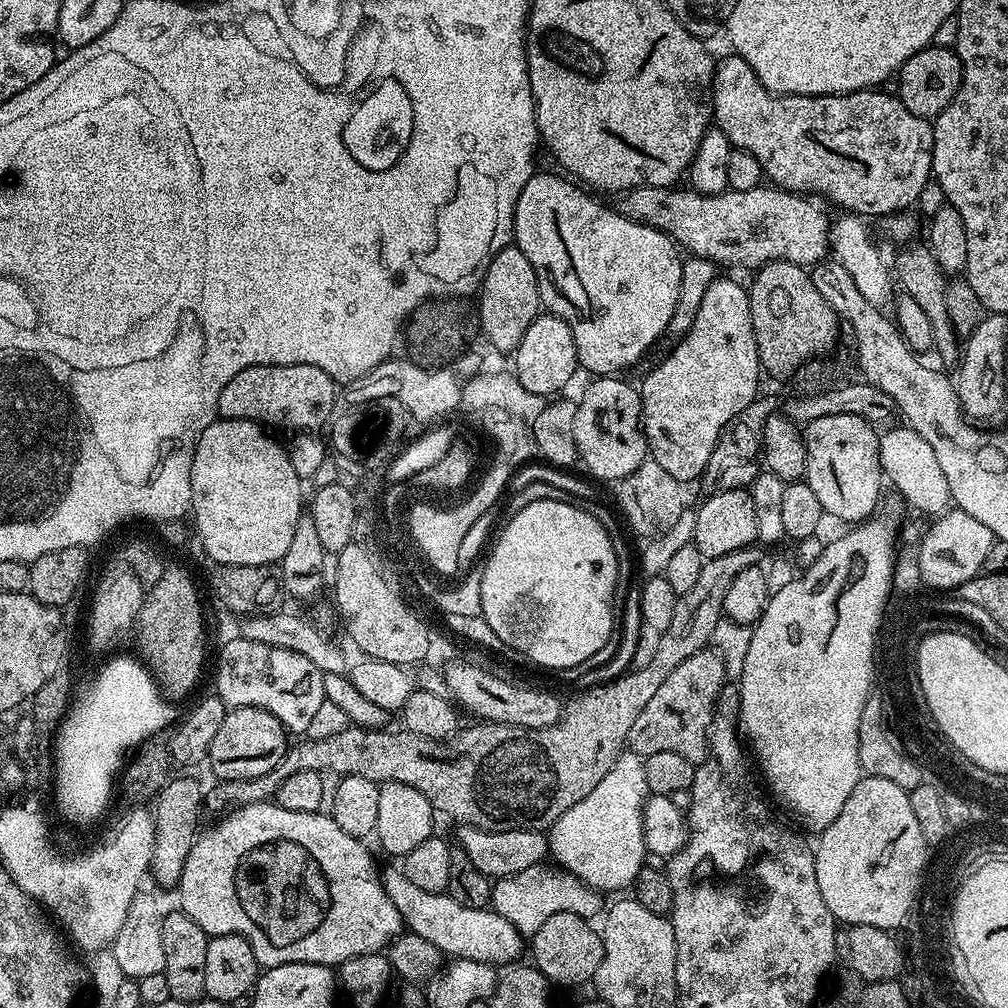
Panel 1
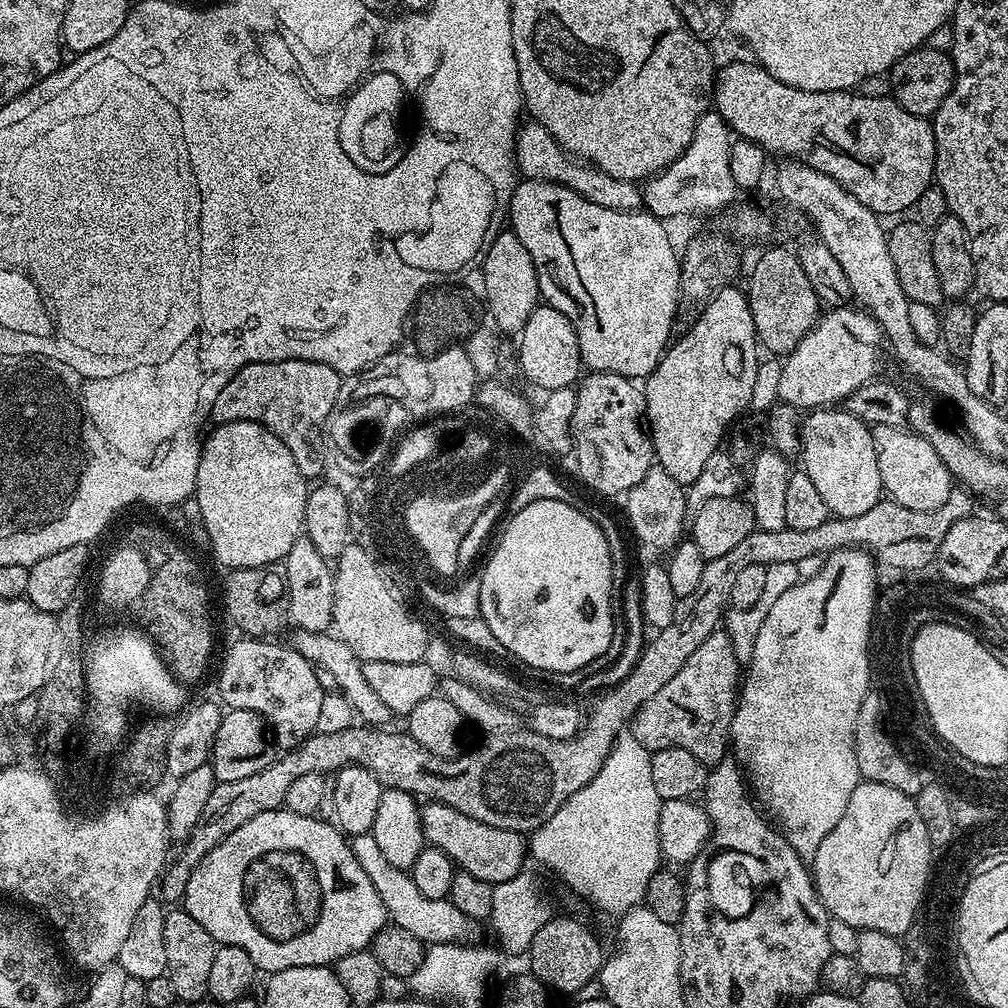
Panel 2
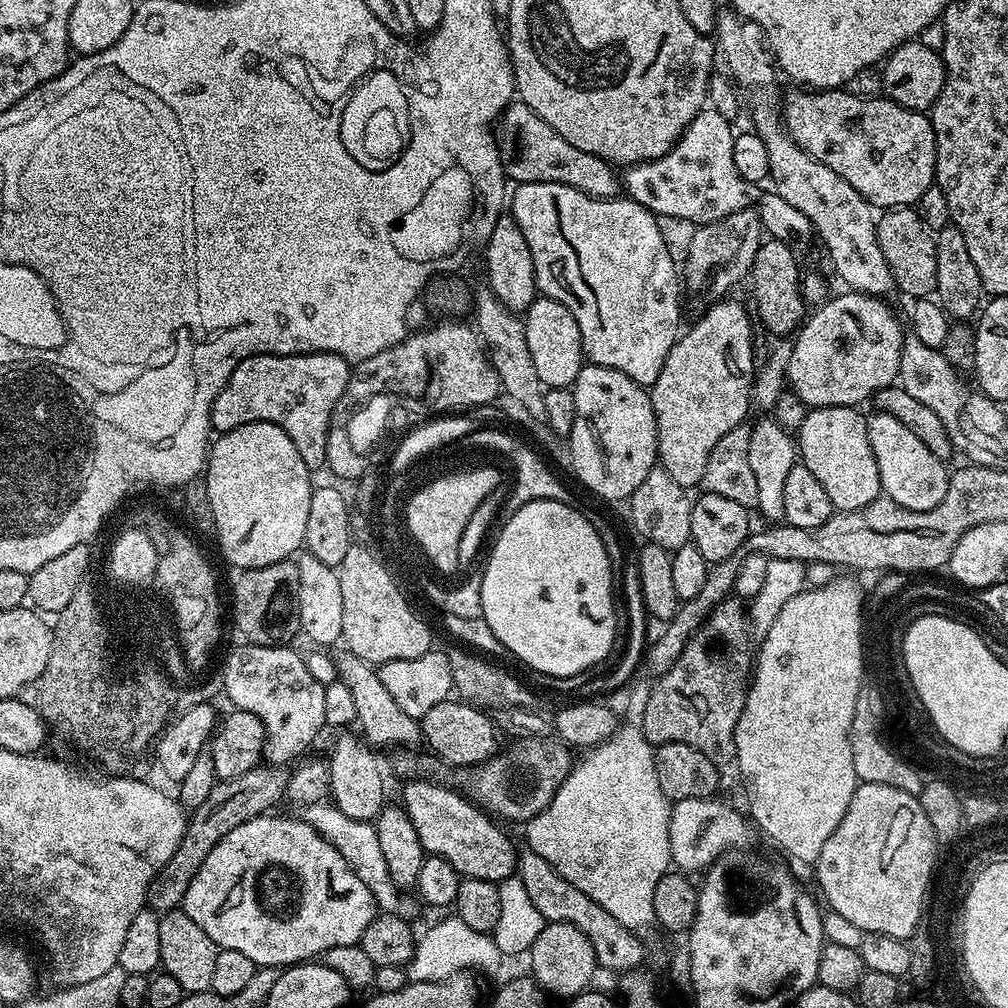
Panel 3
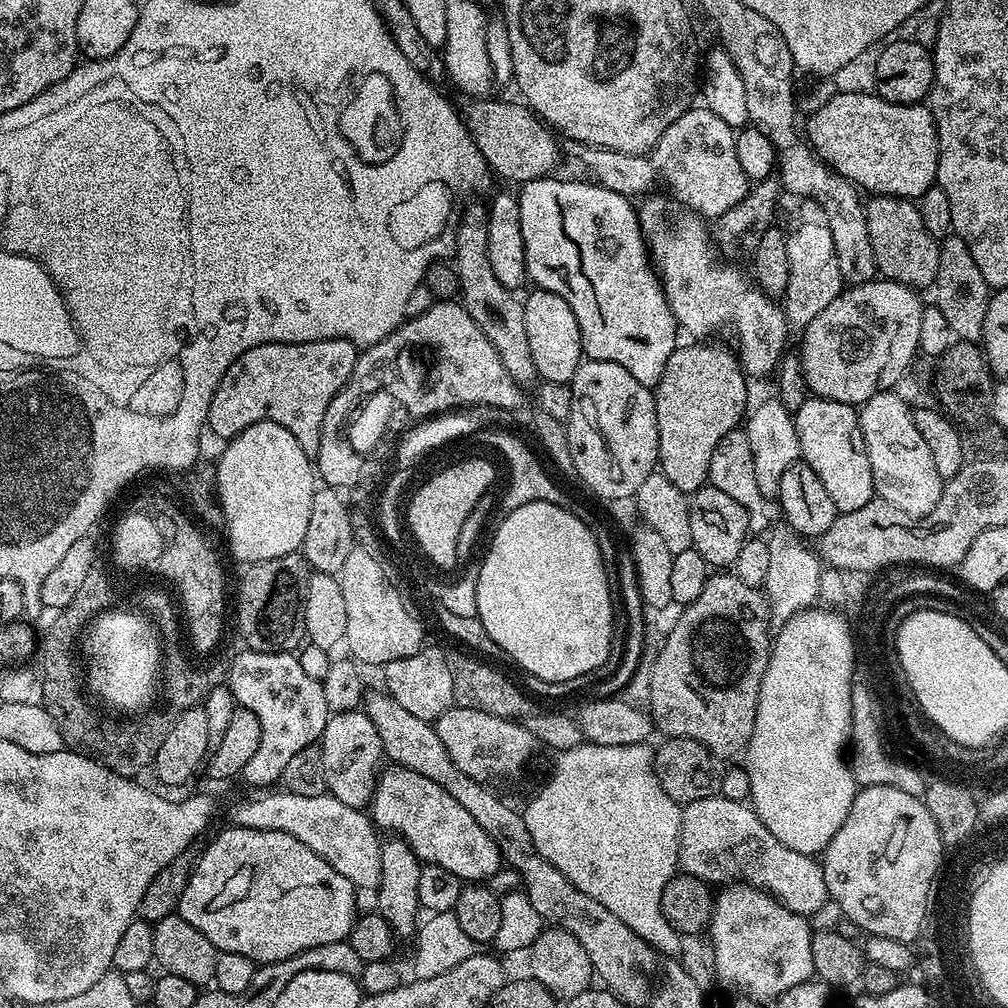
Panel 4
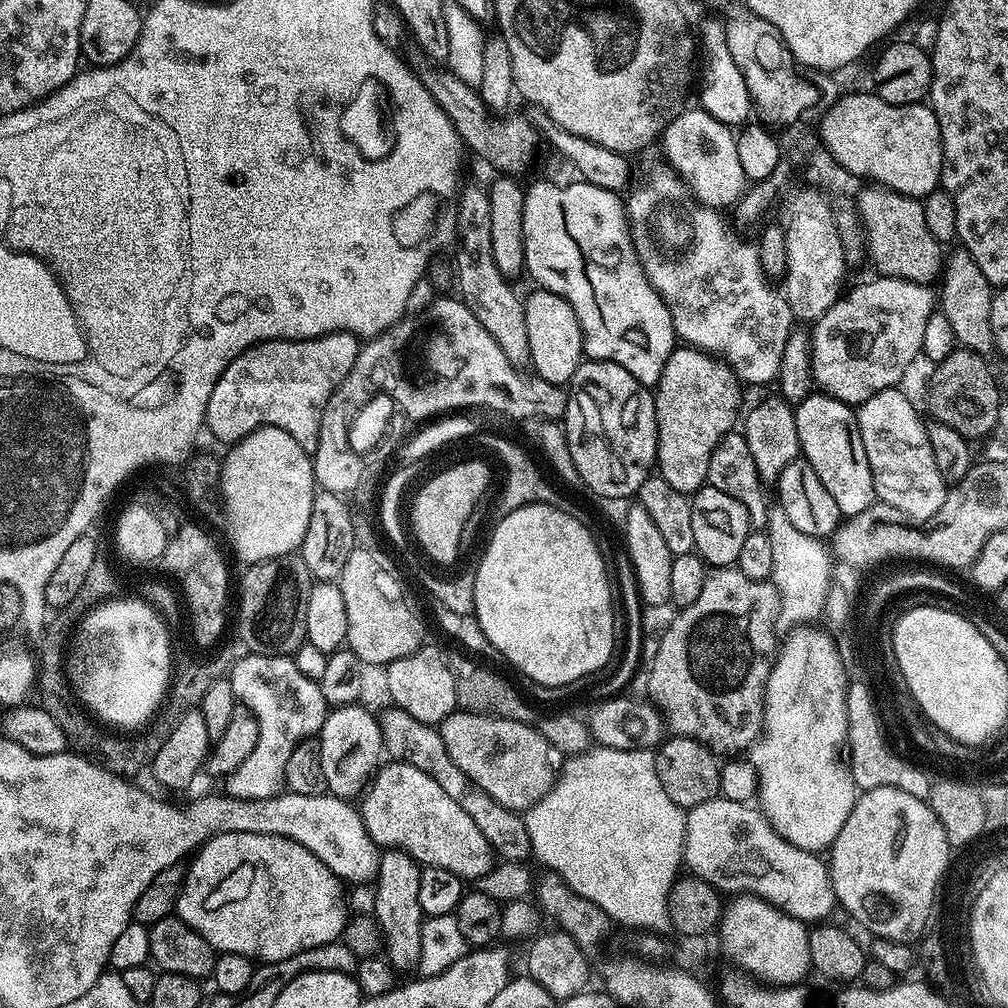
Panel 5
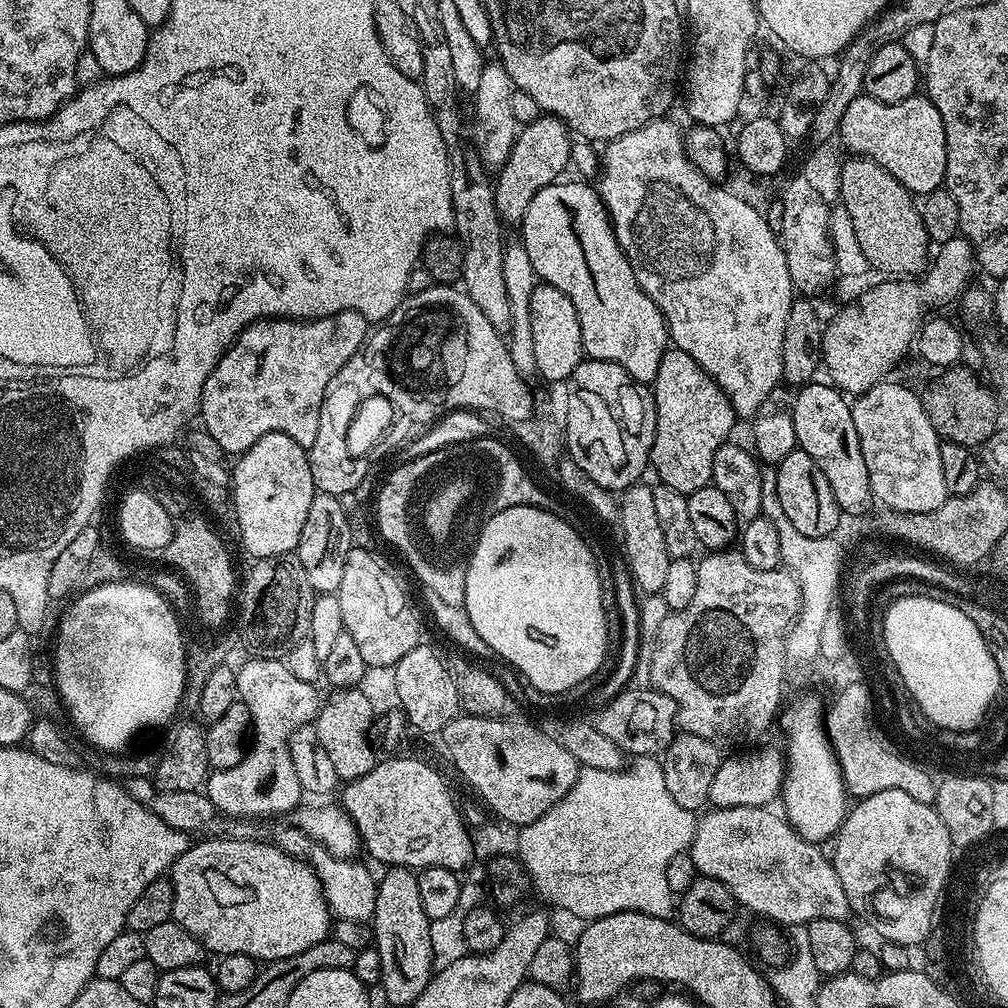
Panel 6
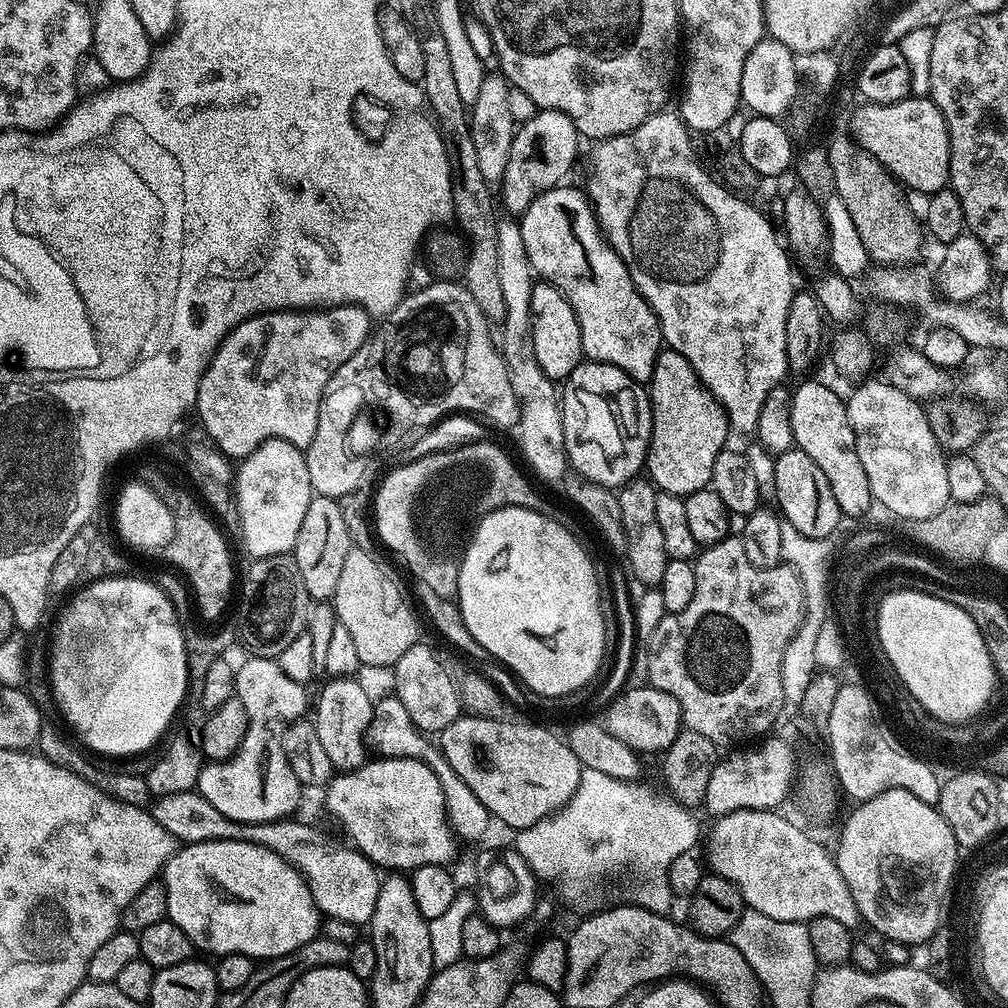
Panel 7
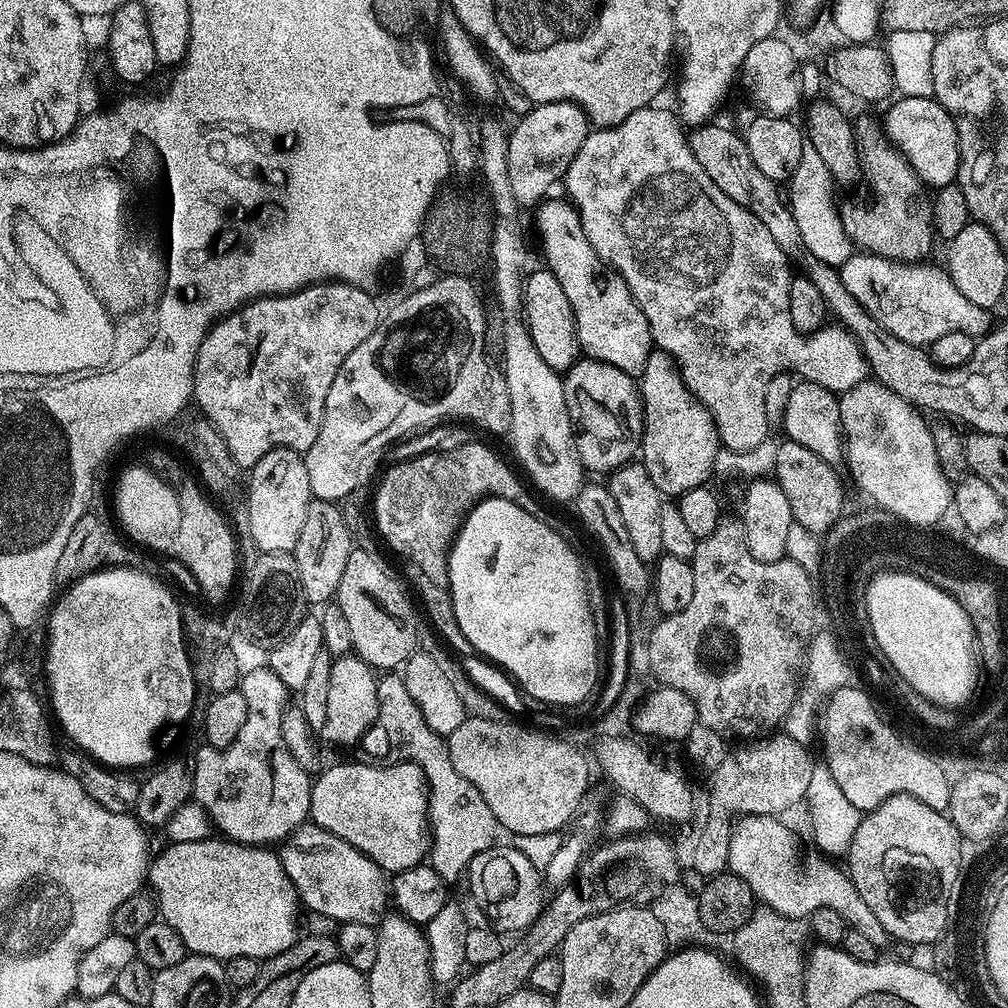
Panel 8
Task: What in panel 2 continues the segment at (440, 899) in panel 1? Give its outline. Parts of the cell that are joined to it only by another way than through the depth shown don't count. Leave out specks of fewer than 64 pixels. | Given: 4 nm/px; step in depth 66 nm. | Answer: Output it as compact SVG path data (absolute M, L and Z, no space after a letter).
M372 835L352 836L350 843L354 858L358 858L370 882L374 882L374 890L378 890L378 898L382 898L388 911L388 919L393 925L410 930L428 946L438 943L476 942L481 939L481 921L472 920L462 914L462 910L458 910L458 906L454 906L451 899L426 898L426 894L422 894L418 891L418 886L414 886L411 875L405 869L393 866L382 855L382 850L378 847L378 842L374 842Z

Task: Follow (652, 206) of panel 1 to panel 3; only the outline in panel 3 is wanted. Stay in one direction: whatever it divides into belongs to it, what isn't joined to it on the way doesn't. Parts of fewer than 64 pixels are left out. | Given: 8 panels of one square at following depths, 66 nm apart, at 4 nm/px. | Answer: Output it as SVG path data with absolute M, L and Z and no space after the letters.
M513 102L504 109L498 121L498 147L505 177L516 184L565 184L595 200L615 200L621 195L622 180L612 173L615 172L613 165L600 156L578 150L578 146L570 146L558 130L542 122L542 118L538 118L538 114L534 114L534 110L525 104Z

